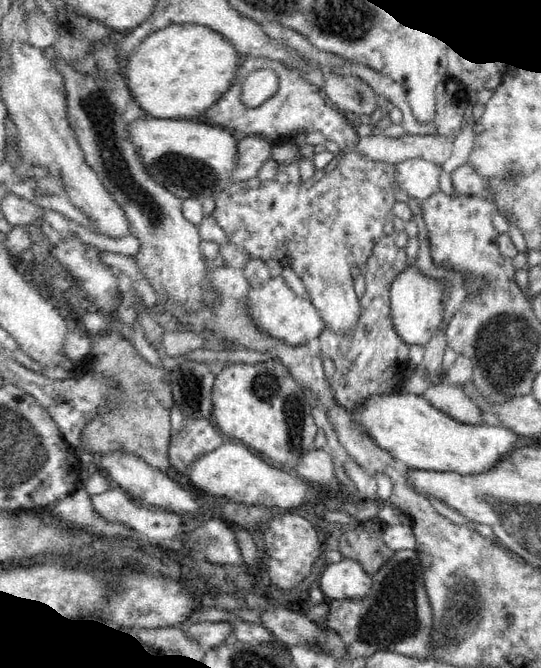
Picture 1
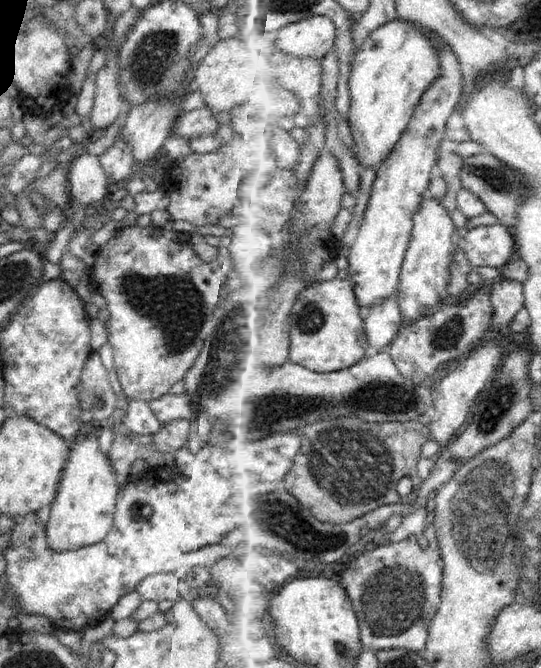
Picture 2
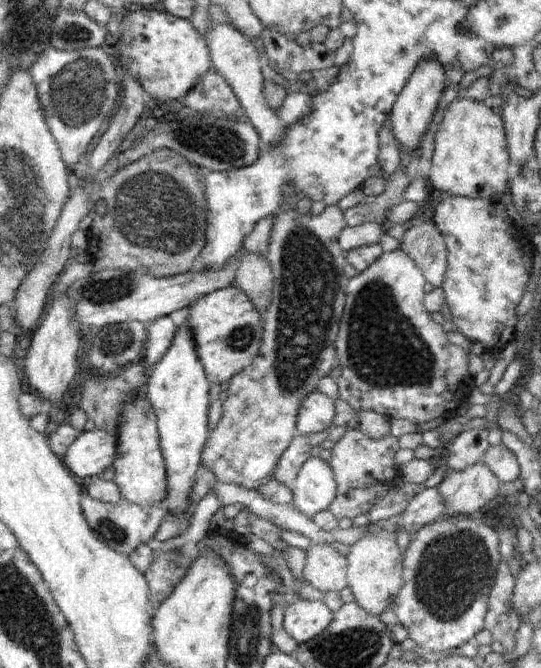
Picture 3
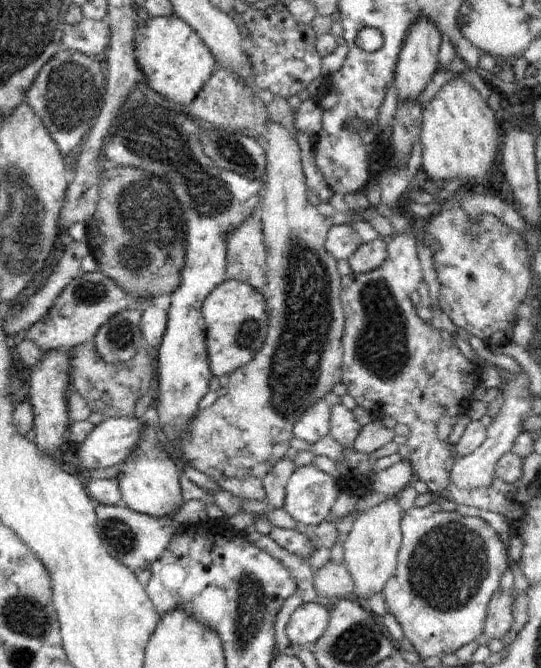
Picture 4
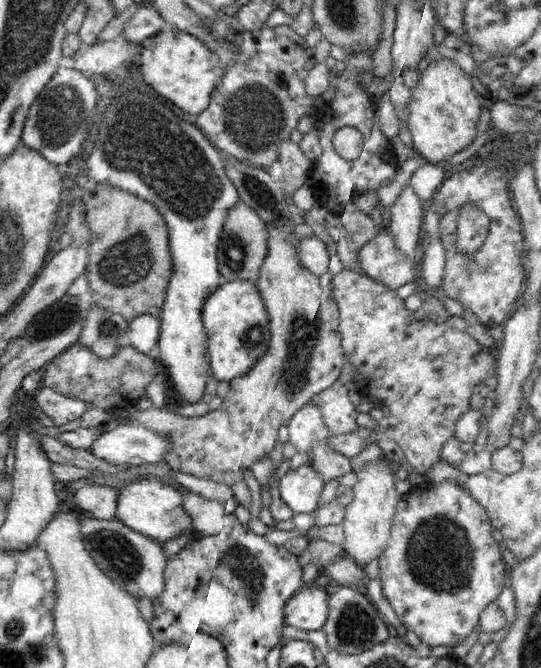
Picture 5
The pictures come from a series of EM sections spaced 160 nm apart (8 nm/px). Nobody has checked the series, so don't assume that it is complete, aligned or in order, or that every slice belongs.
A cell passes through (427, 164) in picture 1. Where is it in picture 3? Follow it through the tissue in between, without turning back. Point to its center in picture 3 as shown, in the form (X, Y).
(499, 459)

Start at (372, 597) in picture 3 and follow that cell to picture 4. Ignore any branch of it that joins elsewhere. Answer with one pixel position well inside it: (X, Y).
(371, 555)

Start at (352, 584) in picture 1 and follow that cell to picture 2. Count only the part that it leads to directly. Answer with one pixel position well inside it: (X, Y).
(493, 246)

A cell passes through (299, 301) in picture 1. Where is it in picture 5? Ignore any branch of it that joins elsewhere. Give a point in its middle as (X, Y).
(307, 431)

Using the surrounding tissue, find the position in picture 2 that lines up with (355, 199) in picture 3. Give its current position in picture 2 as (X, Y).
(154, 460)

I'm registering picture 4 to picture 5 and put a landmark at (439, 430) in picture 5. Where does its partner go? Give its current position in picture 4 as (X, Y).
(441, 440)

